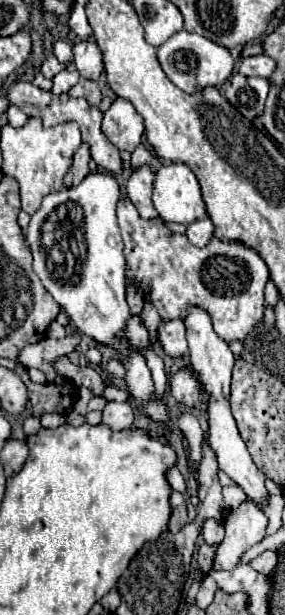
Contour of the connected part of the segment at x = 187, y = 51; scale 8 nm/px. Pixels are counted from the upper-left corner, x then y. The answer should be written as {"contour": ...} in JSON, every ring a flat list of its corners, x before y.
{"contour":[[180,31,172,35,164,45,160,45,158,61,168,79,186,93,196,93,204,87,220,87,232,75,234,69,234,59,226,47,188,31]]}

